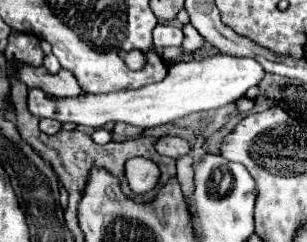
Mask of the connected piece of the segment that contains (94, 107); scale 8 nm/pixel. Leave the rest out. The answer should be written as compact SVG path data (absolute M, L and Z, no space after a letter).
M217 55L205 61L181 61L173 65L167 77L159 83L151 83L137 91L117 91L107 95L83 95L83 97L53 97L39 89L29 89L27 105L35 117L51 117L61 123L77 123L87 127L101 127L109 121L129 123L137 127L157 127L181 119L189 113L219 109L231 101L237 101L245 91L263 79L263 67L251 57Z

